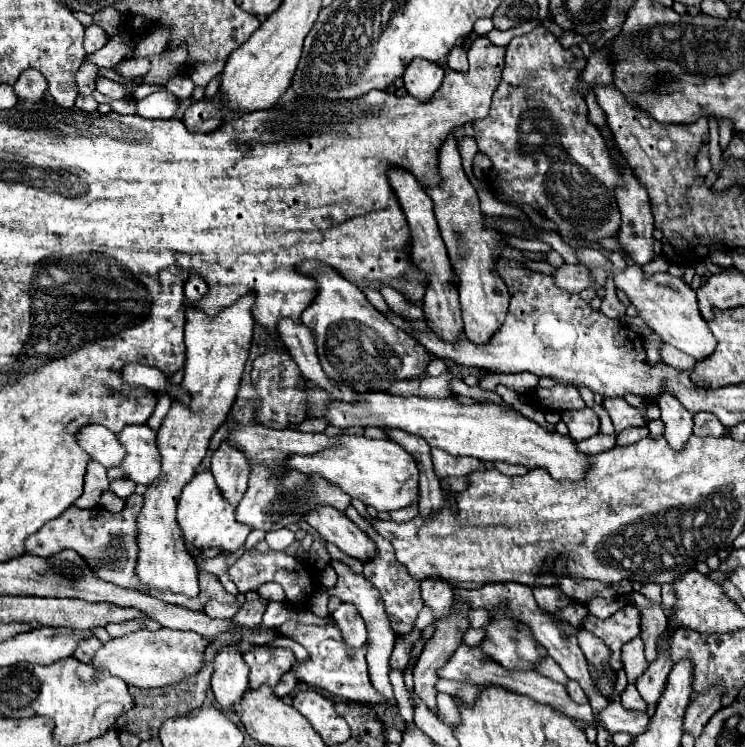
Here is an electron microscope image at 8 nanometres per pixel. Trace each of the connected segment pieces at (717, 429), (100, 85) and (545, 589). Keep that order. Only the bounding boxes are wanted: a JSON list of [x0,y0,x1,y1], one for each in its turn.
[[693,412,727,438],[97,78,123,100],[533,586,571,612]]

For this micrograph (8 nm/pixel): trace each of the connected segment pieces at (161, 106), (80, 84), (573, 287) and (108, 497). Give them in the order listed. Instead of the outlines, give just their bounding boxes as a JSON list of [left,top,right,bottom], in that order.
[[137,90,179,120],[77,64,97,96],[551,264,591,294],[101,490,125,512]]

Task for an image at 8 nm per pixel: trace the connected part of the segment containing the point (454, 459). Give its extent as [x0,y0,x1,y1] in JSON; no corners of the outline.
[433,448,485,478]

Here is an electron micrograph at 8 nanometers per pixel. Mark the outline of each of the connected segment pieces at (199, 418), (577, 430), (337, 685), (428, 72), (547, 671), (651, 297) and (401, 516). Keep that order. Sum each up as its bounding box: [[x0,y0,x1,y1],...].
[[135,294,255,596],[561,408,599,442],[279,620,383,704],[403,60,443,100],[536,656,568,686],[575,246,715,358],[390,504,418,523]]

